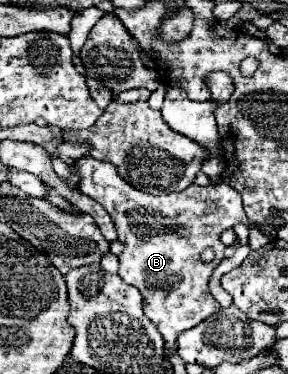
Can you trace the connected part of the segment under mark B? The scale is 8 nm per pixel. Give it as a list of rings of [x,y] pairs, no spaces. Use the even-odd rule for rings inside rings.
[[[82,157],[74,167],[80,175],[80,191],[108,211],[116,225],[118,239],[124,243],[118,255],[118,275],[142,293],[144,313],[164,337],[164,353],[176,353],[178,335],[220,309],[220,303],[208,291],[208,279],[224,257],[224,245],[220,241],[222,231],[238,223],[250,225],[242,207],[242,197],[224,183],[208,187],[192,183],[180,193],[150,195],[120,179],[112,163]],[[204,249],[214,251],[210,263],[204,263],[200,257]]]

